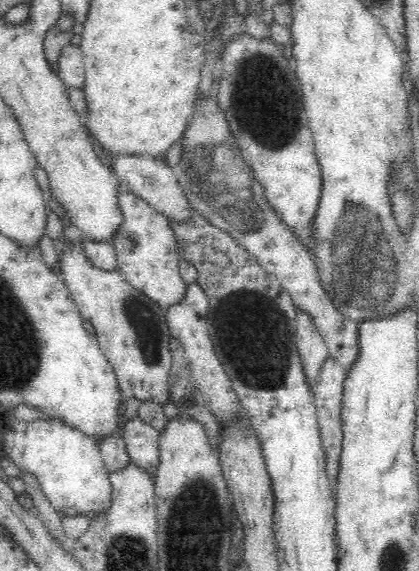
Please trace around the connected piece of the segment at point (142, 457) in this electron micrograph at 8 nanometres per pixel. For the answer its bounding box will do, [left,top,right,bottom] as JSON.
[121,414,161,478]

